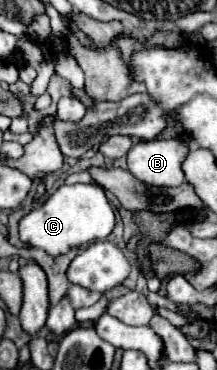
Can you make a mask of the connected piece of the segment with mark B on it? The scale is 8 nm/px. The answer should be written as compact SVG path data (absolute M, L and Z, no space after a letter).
M148 140L138 142L128 152L128 170L148 186L178 186L184 184L180 168L188 154L188 146L178 140Z

